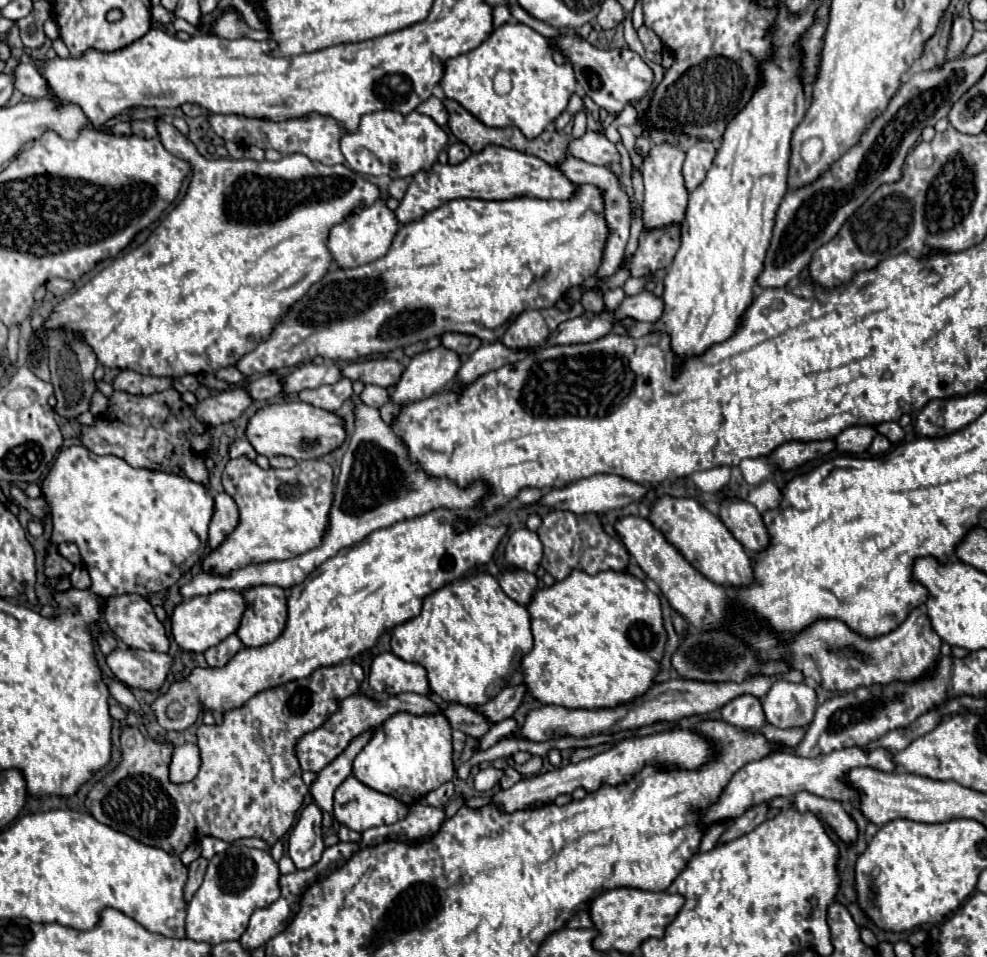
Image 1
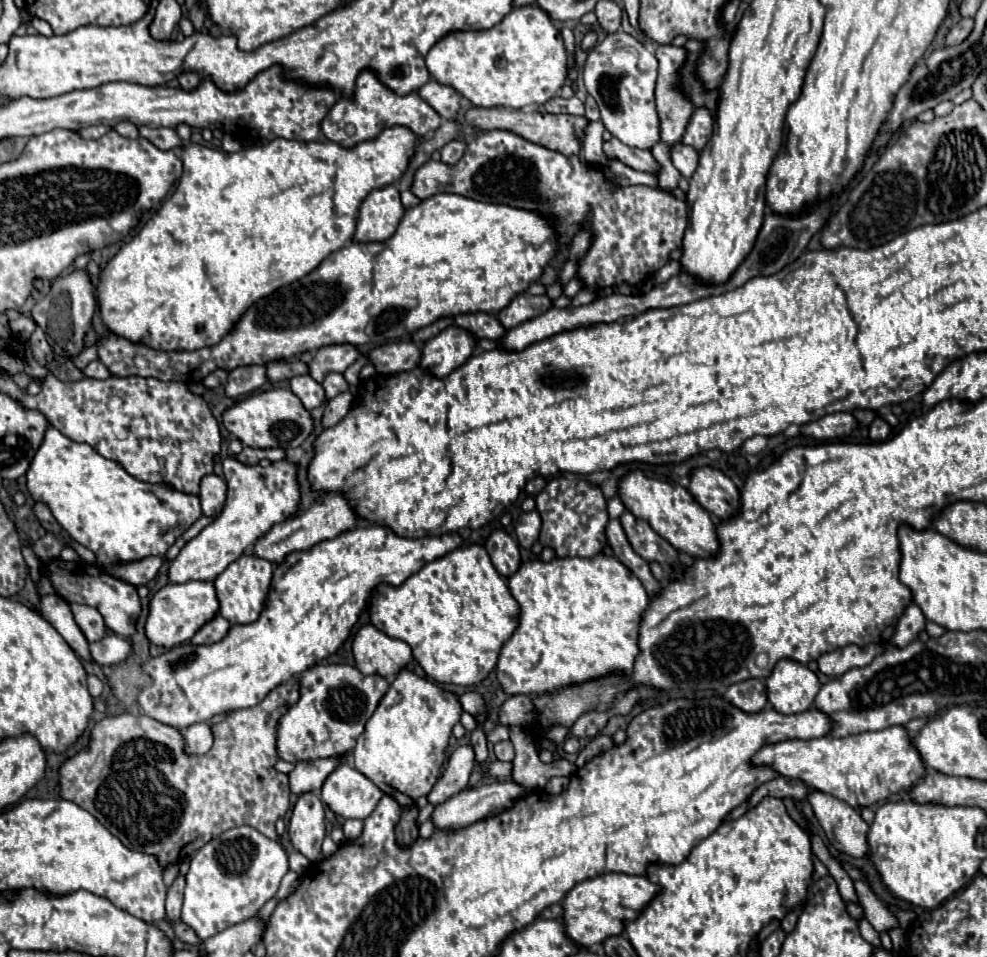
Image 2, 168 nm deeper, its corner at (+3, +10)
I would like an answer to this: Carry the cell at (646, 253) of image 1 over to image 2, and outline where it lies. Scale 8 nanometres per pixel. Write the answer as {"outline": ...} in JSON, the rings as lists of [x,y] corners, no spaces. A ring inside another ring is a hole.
{"outline":[[[487,131],[475,137],[469,145],[461,161],[453,167],[445,165],[443,161],[433,161],[429,159],[425,165],[421,165],[413,177],[411,183],[411,193],[419,199],[427,199],[437,193],[457,193],[465,195],[477,201],[487,201],[487,203],[505,203],[521,209],[533,209],[539,211],[547,217],[551,217],[559,229],[559,241],[561,241],[561,253],[555,257],[555,261],[545,269],[541,281],[545,285],[551,285],[557,279],[557,265],[565,261],[565,253],[569,239],[575,235],[581,223],[591,223],[593,231],[593,245],[589,253],[581,259],[579,263],[579,273],[585,281],[585,289],[589,291],[599,291],[607,285],[619,285],[619,283],[629,283],[637,285],[639,281],[651,277],[657,269],[661,269],[669,253],[681,247],[683,231],[687,227],[687,203],[683,199],[677,199],[665,191],[647,187],[647,185],[635,185],[635,187],[619,187],[613,189],[605,183],[603,173],[597,165],[585,165],[579,157],[565,157],[557,151],[549,151],[537,143],[531,143],[527,139],[521,139],[519,135],[511,131]]]}

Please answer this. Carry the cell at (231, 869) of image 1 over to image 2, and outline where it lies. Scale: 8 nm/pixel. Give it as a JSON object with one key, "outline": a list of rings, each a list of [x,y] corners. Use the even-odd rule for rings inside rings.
{"outline":[[[235,827],[221,837],[211,839],[191,859],[187,871],[181,921],[187,923],[201,941],[217,935],[225,927],[255,915],[269,899],[277,895],[283,875],[289,871],[287,853],[279,841],[267,839],[253,827]]]}

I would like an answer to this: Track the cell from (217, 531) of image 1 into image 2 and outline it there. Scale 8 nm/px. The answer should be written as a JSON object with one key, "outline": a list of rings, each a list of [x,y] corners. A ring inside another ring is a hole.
{"outline":[[[217,475],[203,477],[199,499],[201,499],[203,515],[209,517],[209,519],[215,519],[223,511],[223,507],[225,507],[225,499],[227,499],[227,485],[225,485],[225,481],[221,477],[217,477]]]}

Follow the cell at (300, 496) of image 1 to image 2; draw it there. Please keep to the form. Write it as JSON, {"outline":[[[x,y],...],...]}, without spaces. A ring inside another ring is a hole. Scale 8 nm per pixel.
{"outline":[[[227,457],[223,461],[223,475],[227,481],[227,503],[221,515],[211,521],[195,539],[191,539],[177,559],[169,565],[171,583],[185,581],[213,581],[229,563],[237,561],[259,537],[269,533],[269,527],[283,523],[293,517],[301,503],[301,491],[297,481],[297,463],[275,461],[267,467],[261,465],[245,465],[235,457]]]}

